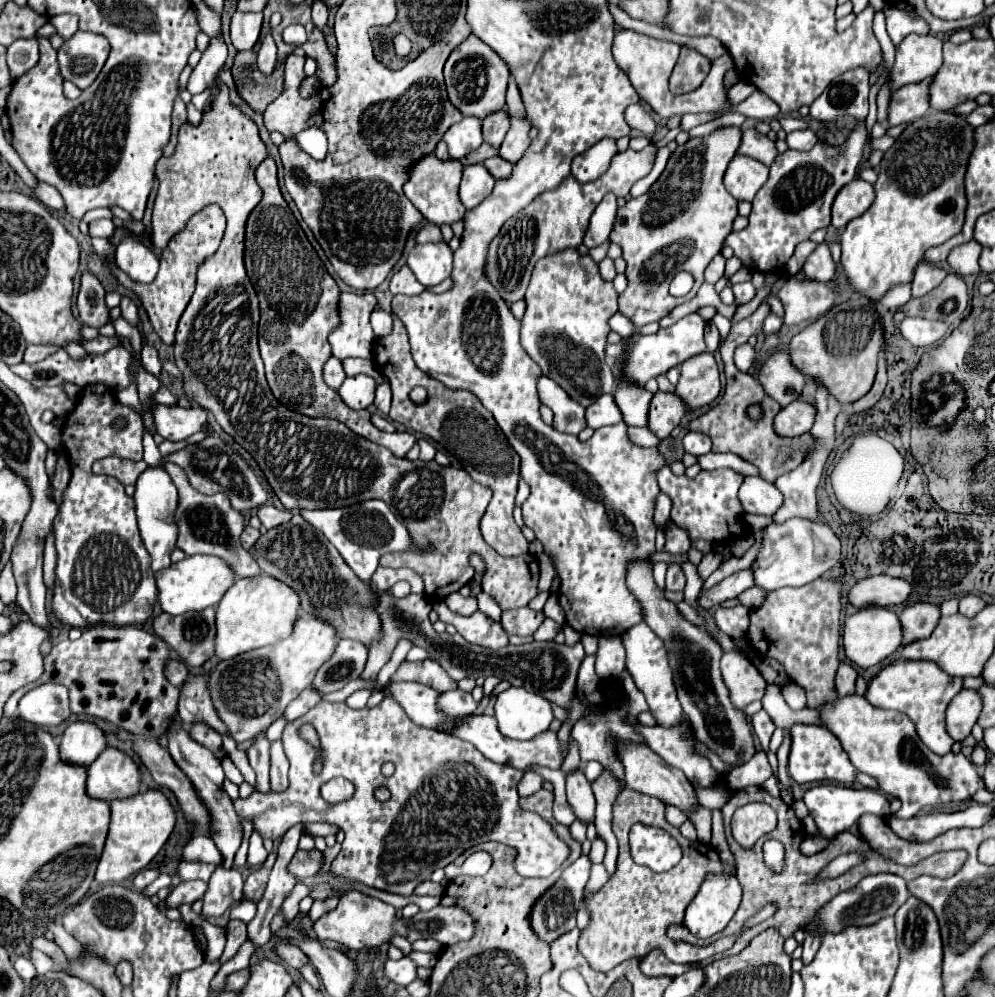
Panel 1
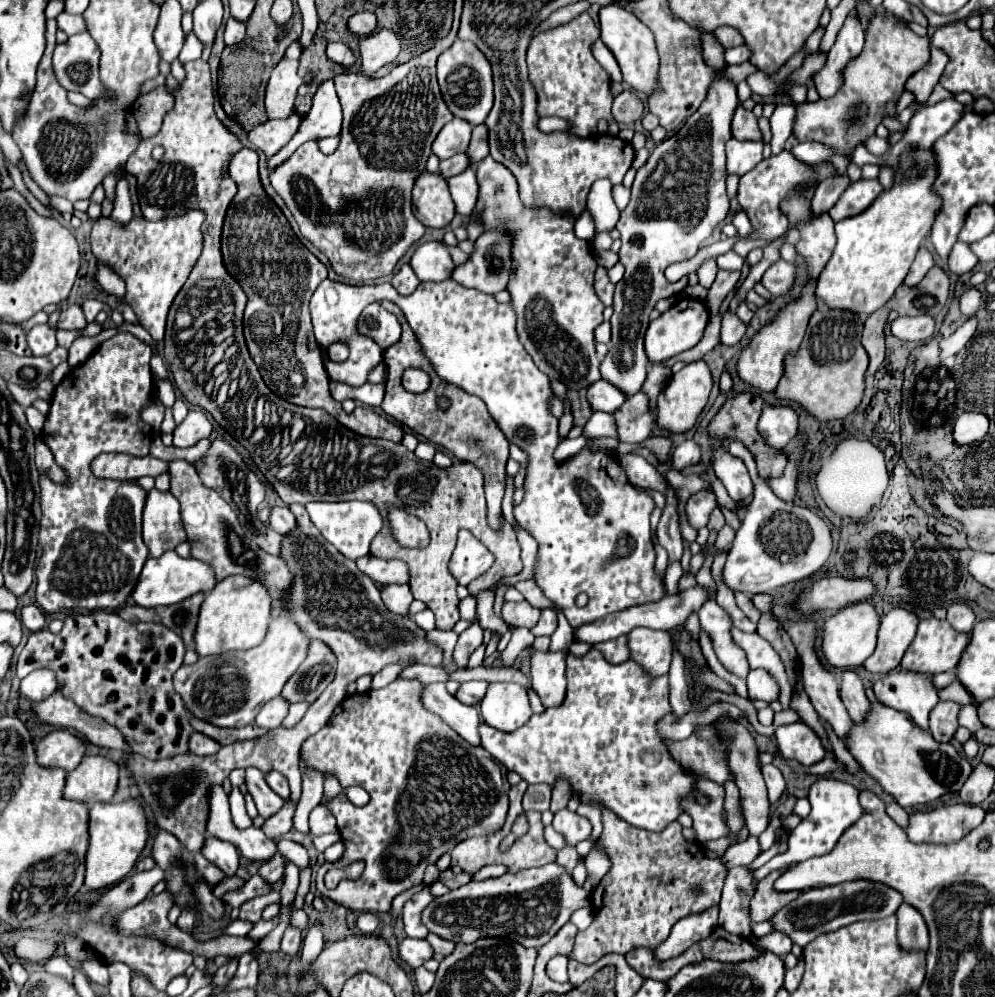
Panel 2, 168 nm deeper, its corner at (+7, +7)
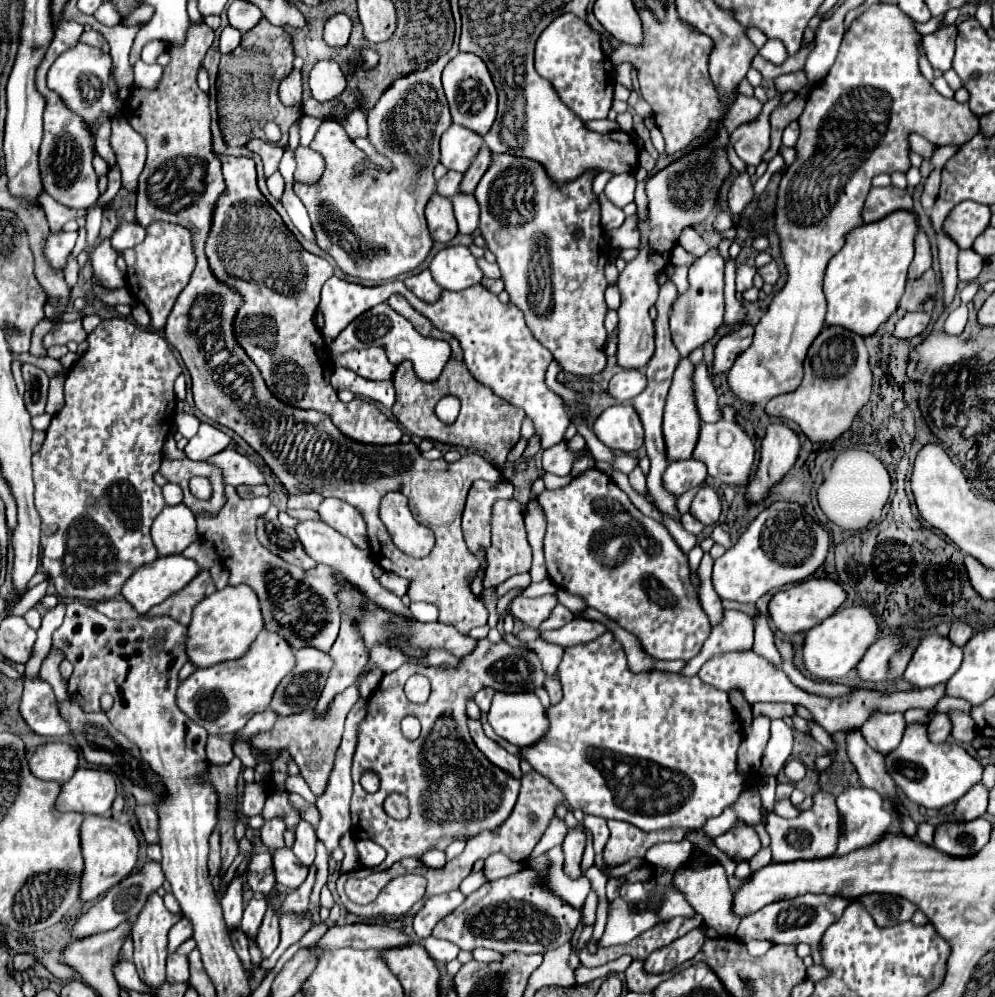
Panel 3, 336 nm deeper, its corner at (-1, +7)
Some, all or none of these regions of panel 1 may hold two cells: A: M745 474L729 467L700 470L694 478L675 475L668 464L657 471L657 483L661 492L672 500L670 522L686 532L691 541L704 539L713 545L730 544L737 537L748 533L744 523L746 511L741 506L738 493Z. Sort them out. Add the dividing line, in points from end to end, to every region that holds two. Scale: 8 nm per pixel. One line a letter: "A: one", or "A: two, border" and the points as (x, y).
A: one

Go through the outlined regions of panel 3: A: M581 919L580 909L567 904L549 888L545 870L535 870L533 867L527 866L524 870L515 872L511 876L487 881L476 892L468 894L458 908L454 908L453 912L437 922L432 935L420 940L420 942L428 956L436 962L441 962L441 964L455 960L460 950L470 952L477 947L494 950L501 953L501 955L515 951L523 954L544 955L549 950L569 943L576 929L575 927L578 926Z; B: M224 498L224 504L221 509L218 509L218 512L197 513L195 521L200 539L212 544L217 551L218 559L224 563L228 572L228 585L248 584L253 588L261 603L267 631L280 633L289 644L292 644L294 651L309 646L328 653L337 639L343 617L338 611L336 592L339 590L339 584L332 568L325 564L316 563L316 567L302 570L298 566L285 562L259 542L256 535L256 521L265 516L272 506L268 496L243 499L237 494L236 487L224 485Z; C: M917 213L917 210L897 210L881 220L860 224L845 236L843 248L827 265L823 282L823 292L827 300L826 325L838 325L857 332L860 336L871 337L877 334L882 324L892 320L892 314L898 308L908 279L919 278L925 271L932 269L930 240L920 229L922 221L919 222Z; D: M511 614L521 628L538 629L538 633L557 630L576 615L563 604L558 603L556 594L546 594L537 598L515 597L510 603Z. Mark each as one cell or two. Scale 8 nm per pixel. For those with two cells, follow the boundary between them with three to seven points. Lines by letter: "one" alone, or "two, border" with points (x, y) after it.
A: two, border (431, 935), (448, 940), (460, 949)
B: one
C: two, border (920, 229), (914, 239), (913, 257), (907, 269), (908, 278)
D: two, border (558, 603), (538, 626), (538, 629)

